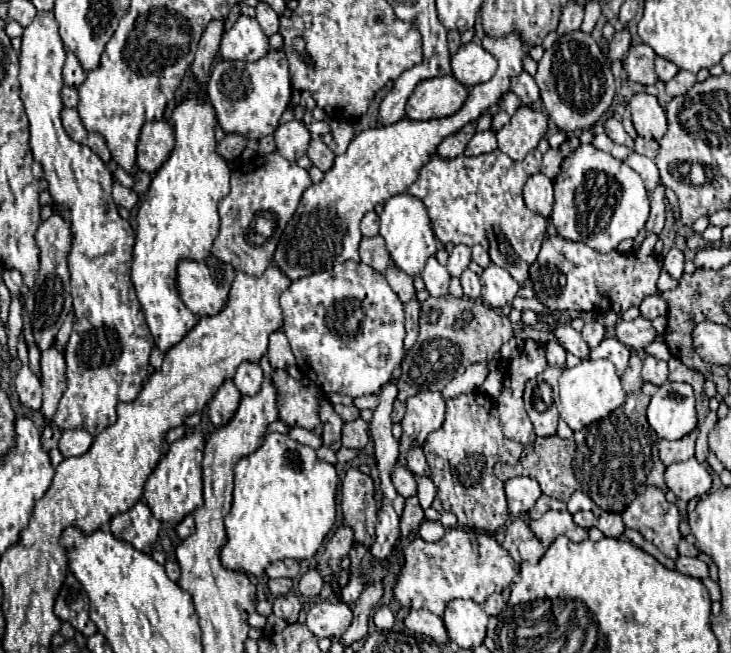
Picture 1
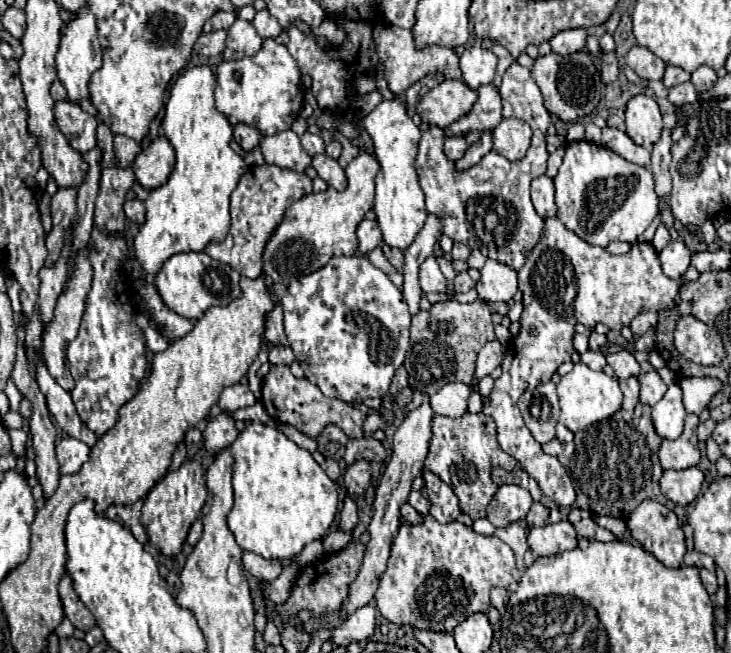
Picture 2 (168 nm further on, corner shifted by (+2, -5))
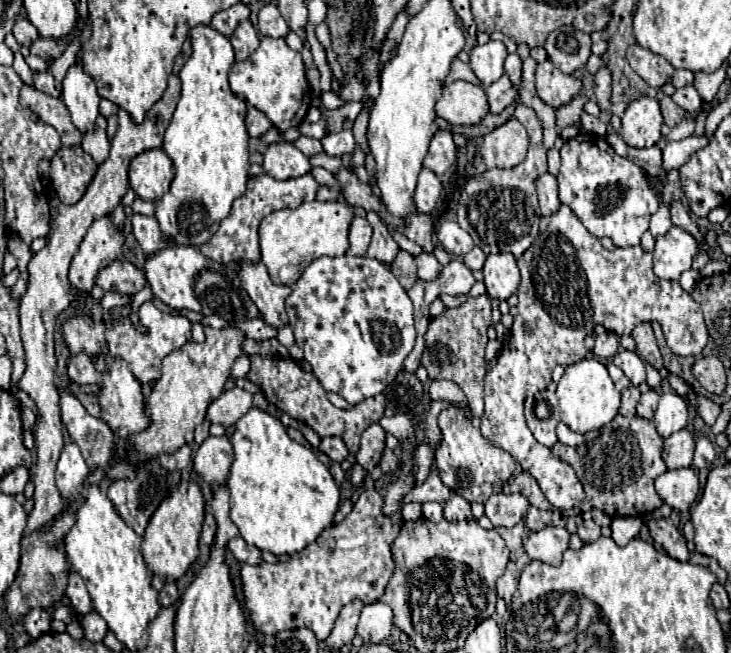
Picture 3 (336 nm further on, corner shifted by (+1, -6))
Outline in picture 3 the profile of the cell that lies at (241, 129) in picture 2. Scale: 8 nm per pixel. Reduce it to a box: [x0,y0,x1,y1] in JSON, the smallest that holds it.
[245,107,273,139]

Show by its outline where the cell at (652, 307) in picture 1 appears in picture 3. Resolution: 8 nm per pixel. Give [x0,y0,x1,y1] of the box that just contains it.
[631,323,663,369]

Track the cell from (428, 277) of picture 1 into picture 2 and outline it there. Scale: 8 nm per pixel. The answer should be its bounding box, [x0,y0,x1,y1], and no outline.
[420,256,446,292]

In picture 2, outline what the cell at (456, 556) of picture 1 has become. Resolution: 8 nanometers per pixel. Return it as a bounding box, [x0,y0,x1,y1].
[376,516,516,632]

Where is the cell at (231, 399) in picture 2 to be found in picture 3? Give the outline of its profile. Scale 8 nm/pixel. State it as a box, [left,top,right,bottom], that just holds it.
[207,387,253,427]

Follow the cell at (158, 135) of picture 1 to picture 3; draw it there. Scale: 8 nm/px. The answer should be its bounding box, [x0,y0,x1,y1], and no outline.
[129,149,173,201]

